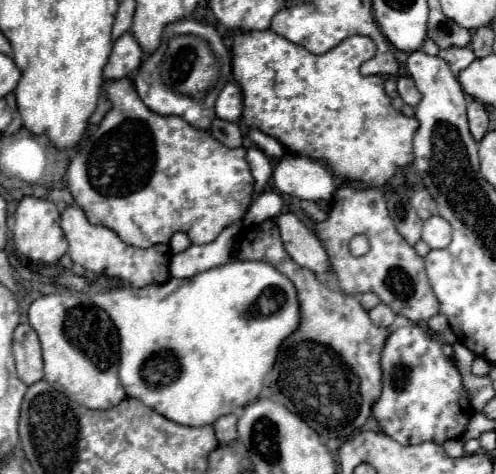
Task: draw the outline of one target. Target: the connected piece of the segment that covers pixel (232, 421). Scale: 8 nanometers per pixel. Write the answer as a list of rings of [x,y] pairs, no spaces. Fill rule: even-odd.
[[[224,415],[214,423],[214,431],[216,431],[216,439],[220,445],[230,445],[238,439],[238,431],[236,431],[236,415]]]

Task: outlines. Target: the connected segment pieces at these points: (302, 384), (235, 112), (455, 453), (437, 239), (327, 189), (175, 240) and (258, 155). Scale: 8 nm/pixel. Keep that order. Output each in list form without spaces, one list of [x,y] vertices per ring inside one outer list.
[[[262,221],[258,225],[244,227],[234,243],[234,257],[240,261],[262,261],[284,273],[296,287],[298,303],[300,303],[300,325],[298,329],[284,339],[280,345],[278,359],[274,369],[268,373],[266,383],[272,389],[272,399],[282,403],[288,411],[302,417],[316,433],[324,439],[330,437],[350,437],[360,431],[360,427],[370,417],[372,403],[380,397],[382,391],[382,371],[380,371],[380,347],[384,347],[384,339],[388,337],[388,329],[376,327],[368,311],[360,305],[360,301],[352,295],[342,295],[324,285],[314,271],[296,265],[290,255],[284,251],[278,225],[274,221]]]
[[[226,83],[216,99],[216,115],[224,121],[238,121],[242,117],[242,93],[236,83]]]
[[[462,439],[444,441],[442,447],[444,447],[444,451],[446,451],[450,457],[464,457],[464,455],[466,455],[466,451],[464,451],[464,441],[462,441]]]
[[[432,215],[430,219],[424,221],[422,239],[430,245],[430,249],[448,247],[448,243],[452,241],[452,225],[444,217]]]
[[[286,153],[276,165],[272,179],[280,193],[298,199],[330,201],[336,191],[334,177],[326,165],[298,153]]]
[[[174,233],[172,239],[170,239],[170,249],[172,253],[180,253],[184,249],[190,247],[190,239],[184,235],[184,233]]]
[[[258,147],[248,149],[248,163],[252,169],[252,177],[254,177],[254,193],[258,195],[272,175],[272,165],[268,157],[264,155],[264,151],[260,151]]]

